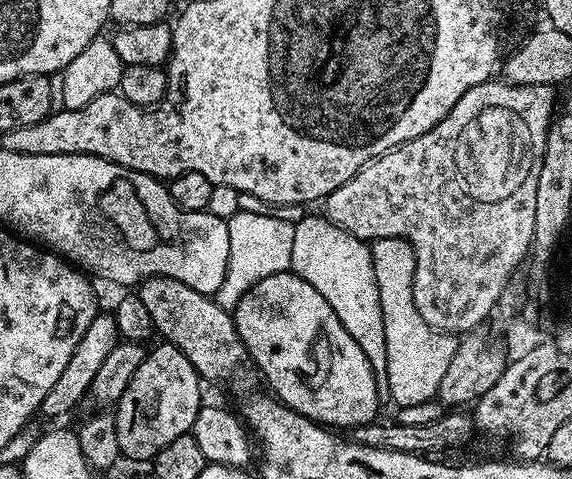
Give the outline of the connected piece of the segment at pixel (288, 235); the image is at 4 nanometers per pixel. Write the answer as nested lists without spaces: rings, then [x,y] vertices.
[[[241,209],[227,219],[229,228],[229,262],[225,270],[224,284],[214,295],[216,302],[225,310],[233,311],[238,306],[240,299],[257,284],[260,279],[266,279],[270,275],[285,273],[291,269],[291,258],[294,239],[295,223],[278,216],[264,214],[262,212],[248,212]]]

